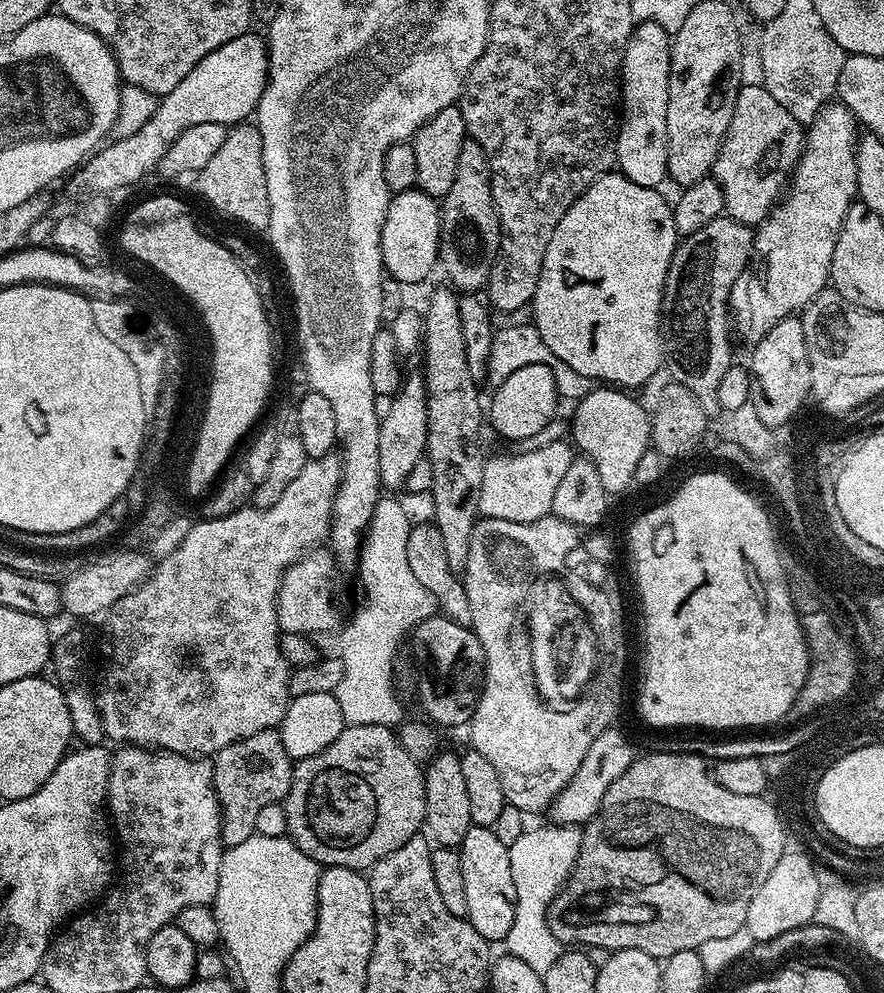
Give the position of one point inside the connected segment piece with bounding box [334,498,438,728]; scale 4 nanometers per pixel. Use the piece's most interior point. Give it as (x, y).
(394, 603)

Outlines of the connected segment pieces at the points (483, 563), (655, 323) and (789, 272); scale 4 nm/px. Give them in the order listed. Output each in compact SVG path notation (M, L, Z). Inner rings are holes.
M551 514L538 518L529 524L526 522L506 522L502 518L480 518L477 519L476 525L474 526L474 534L470 538L470 554L466 558L466 566L462 573L466 598L470 598L470 618L472 619L470 627L474 635L478 638L478 642L482 642L482 650L484 651L484 687L480 690L480 701L472 715L472 723L470 725L470 731L472 731L471 747L478 754L482 754L482 758L488 759L494 766L494 770L497 772L498 778L502 782L505 801L520 808L525 814L531 814L531 812L543 813L545 809L547 809L548 805L552 803L552 799L568 785L570 778L574 778L574 774L582 766L582 758L586 758L586 750L588 748L579 738L574 738L573 725L568 719L561 718L559 714L550 713L548 708L544 708L540 705L540 700L537 700L535 692L532 692L533 676L531 675L531 669L529 667L529 654L526 652L525 631L522 624L523 610L512 612L510 608L512 608L512 606L518 602L518 598L520 598L522 584L520 584L518 578L538 579L542 576L559 573L561 571L559 568L567 562L568 555L570 555L575 548L576 550L579 549L581 544L581 529L577 528L575 524L571 524L565 520L559 520L559 518Z
M619 171L607 172L605 176L599 176L592 185L562 214L562 222L554 226L554 238L550 238L550 246L546 246L546 258L542 258L542 274L538 278L538 290L534 294L530 305L531 319L534 321L542 339L550 350L558 356L562 362L571 369L584 374L586 378L592 378L597 382L603 382L608 386L615 386L621 390L636 390L639 384L644 384L656 371L661 371L664 360L664 340L662 339L662 305L664 303L664 283L668 277L668 267L672 256L676 253L678 233L674 226L673 205L664 201L663 191L638 186L638 182L630 182Z
M829 102L816 113L806 128L804 138L804 153L796 163L792 172L791 181L782 197L773 208L768 219L759 225L754 236L754 248L760 255L764 255L766 268L760 272L756 280L756 292L745 298L744 312L748 320L738 324L738 332L749 340L749 345L755 346L757 342L778 322L787 316L795 316L807 308L811 300L817 299L820 291L830 284L834 246L838 242L838 234L842 230L842 222L850 210L850 206L858 196L858 166L856 165L856 145L858 143L858 121L850 109L843 102Z

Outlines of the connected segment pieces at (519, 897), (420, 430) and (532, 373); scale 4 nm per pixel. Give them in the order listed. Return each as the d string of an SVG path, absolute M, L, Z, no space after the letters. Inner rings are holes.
M549 823L547 827L529 827L518 838L518 842L508 848L510 874L514 874L516 913L514 926L510 926L506 941L506 952L514 958L522 958L530 970L541 974L558 962L562 951L562 945L547 925L547 910L569 880L584 837L583 831L575 824Z
M416 374L403 381L400 391L391 397L392 404L380 417L378 430L378 470L380 482L385 489L404 488L410 470L419 460L425 459L428 451L428 391L423 375Z
M546 365L524 366L515 370L500 385L494 388L492 405L487 405L486 416L492 419L492 428L500 436L519 442L537 434L544 426L558 416L556 404L561 403L558 390L555 388L554 374Z

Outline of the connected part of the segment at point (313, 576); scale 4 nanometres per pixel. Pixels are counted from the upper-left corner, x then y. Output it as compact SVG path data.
M317 546L311 552L305 552L301 560L294 562L284 571L276 595L276 613L281 633L289 632L316 638L319 632L337 631L341 623L340 612L336 609L336 596L332 593L332 587L336 584L336 572L338 573L338 565L335 557L324 546Z

